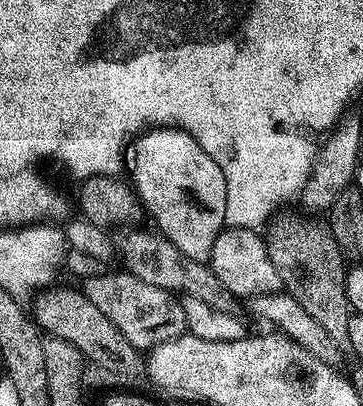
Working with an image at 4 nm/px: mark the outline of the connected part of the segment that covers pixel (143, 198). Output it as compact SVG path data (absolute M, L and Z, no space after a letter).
M156 126L134 136L129 147L129 171L130 167L133 190L142 210L151 214L152 221L156 223L152 224L159 234L177 245L185 257L207 263L227 221L227 182L225 173L221 173L221 165L201 149L188 131Z

